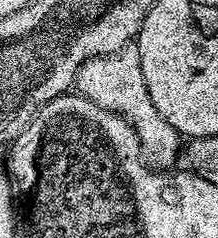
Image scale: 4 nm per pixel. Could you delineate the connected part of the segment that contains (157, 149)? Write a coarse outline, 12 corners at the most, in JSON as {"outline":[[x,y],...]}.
{"outline":[[136,44],[83,63],[76,92],[118,113],[169,171],[180,133],[155,111]]}

